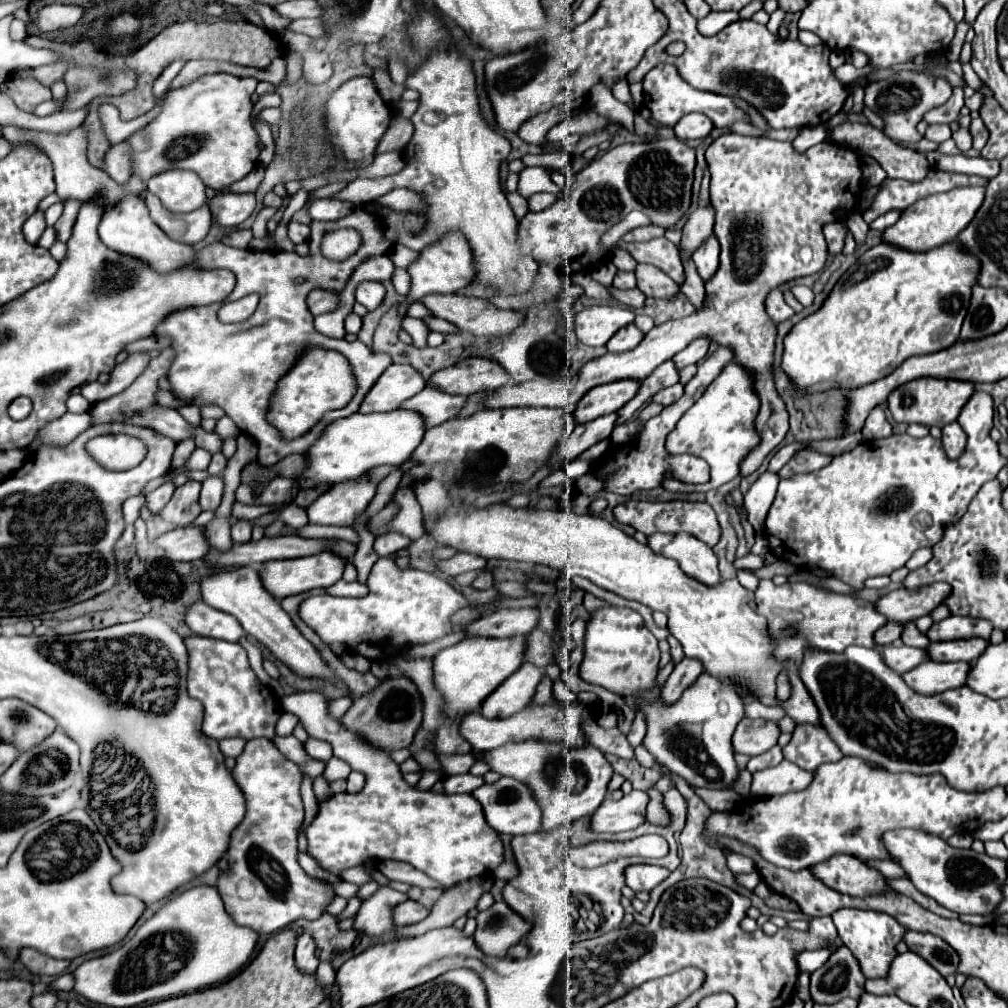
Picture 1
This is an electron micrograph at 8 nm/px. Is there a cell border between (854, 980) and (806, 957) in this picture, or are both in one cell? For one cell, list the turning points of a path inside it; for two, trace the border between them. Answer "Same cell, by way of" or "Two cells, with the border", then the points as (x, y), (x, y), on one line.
Two cells, with the border (810, 974), (815, 972), (815, 970), (819, 970), (829, 960), (832, 948)

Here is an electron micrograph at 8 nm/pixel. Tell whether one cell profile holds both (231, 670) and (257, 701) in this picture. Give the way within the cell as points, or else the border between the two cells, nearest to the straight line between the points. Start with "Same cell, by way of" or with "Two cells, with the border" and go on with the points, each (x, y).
Same cell, by way of (241, 684)

